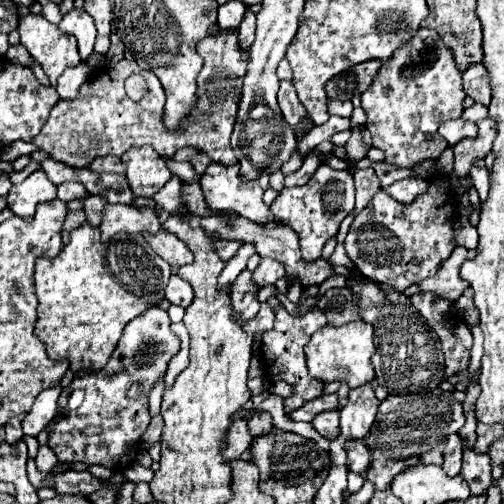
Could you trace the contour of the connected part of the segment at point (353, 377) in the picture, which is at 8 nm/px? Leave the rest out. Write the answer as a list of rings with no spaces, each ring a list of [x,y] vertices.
[[[363,320],[349,322],[343,326],[327,324],[325,328],[319,328],[305,346],[307,368],[313,378],[321,382],[343,382],[345,380],[351,388],[371,382],[375,378],[375,372],[371,366],[373,352],[375,352],[373,326]]]

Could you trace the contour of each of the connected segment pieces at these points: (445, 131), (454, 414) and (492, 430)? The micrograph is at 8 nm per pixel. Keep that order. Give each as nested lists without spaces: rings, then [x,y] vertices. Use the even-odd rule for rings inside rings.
[[[463,118],[447,120],[445,124],[441,124],[439,134],[449,142],[449,146],[453,146],[467,136],[477,136],[477,126],[475,126],[475,122],[469,122],[469,120],[463,120]]]
[[[439,388],[417,394],[389,396],[381,402],[377,422],[367,436],[367,446],[371,448],[371,468],[367,480],[375,484],[377,492],[387,492],[391,480],[405,468],[419,462],[441,464],[447,436],[451,432],[459,432],[463,424],[465,420],[461,404],[453,398],[453,394],[441,392]],[[425,408],[429,408],[431,412],[425,414]]]
[[[477,424],[477,442],[475,442],[475,450],[477,452],[487,452],[489,444],[497,438],[503,436],[503,424],[493,424],[493,426],[487,426],[487,424]]]

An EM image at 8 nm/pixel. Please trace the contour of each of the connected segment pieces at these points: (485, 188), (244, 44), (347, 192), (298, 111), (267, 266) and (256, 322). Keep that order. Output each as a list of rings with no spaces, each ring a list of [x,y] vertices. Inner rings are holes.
[[[474,167],[473,170],[470,171],[470,176],[473,179],[474,187],[479,194],[480,201],[483,202],[489,193],[489,172],[486,167],[483,167],[482,170]]]
[[[251,10],[245,12],[245,20],[239,26],[239,44],[243,50],[247,50],[255,40],[255,14]]]
[[[321,164],[317,172],[305,186],[283,188],[281,194],[271,204],[271,212],[275,218],[281,218],[299,234],[303,260],[313,262],[321,256],[321,250],[329,238],[333,238],[339,230],[339,224],[347,214],[355,210],[355,188],[351,172],[333,170],[327,164]]]
[[[281,80],[277,100],[279,100],[279,108],[281,108],[283,116],[285,116],[285,120],[291,124],[291,128],[295,128],[295,124],[299,124],[303,116],[307,116],[303,104],[297,98],[297,92],[295,92],[293,82]]]
[[[265,256],[265,258],[261,258],[261,264],[253,272],[253,282],[259,286],[265,286],[265,284],[275,284],[279,278],[285,278],[285,276],[287,276],[285,266],[277,264],[277,260]]]
[[[263,302],[263,304],[261,304],[261,310],[259,310],[259,314],[257,314],[253,320],[249,320],[249,322],[245,324],[245,330],[267,332],[267,330],[271,330],[271,328],[273,328],[273,322],[275,322],[273,308],[271,308],[267,302]]]

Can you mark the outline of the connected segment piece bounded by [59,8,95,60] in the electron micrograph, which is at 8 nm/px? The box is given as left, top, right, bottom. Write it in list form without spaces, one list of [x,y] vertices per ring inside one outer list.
[[[73,8],[69,14],[63,16],[59,28],[67,34],[73,34],[79,44],[79,56],[81,60],[87,60],[93,54],[95,44],[95,24],[93,18],[85,10]]]

